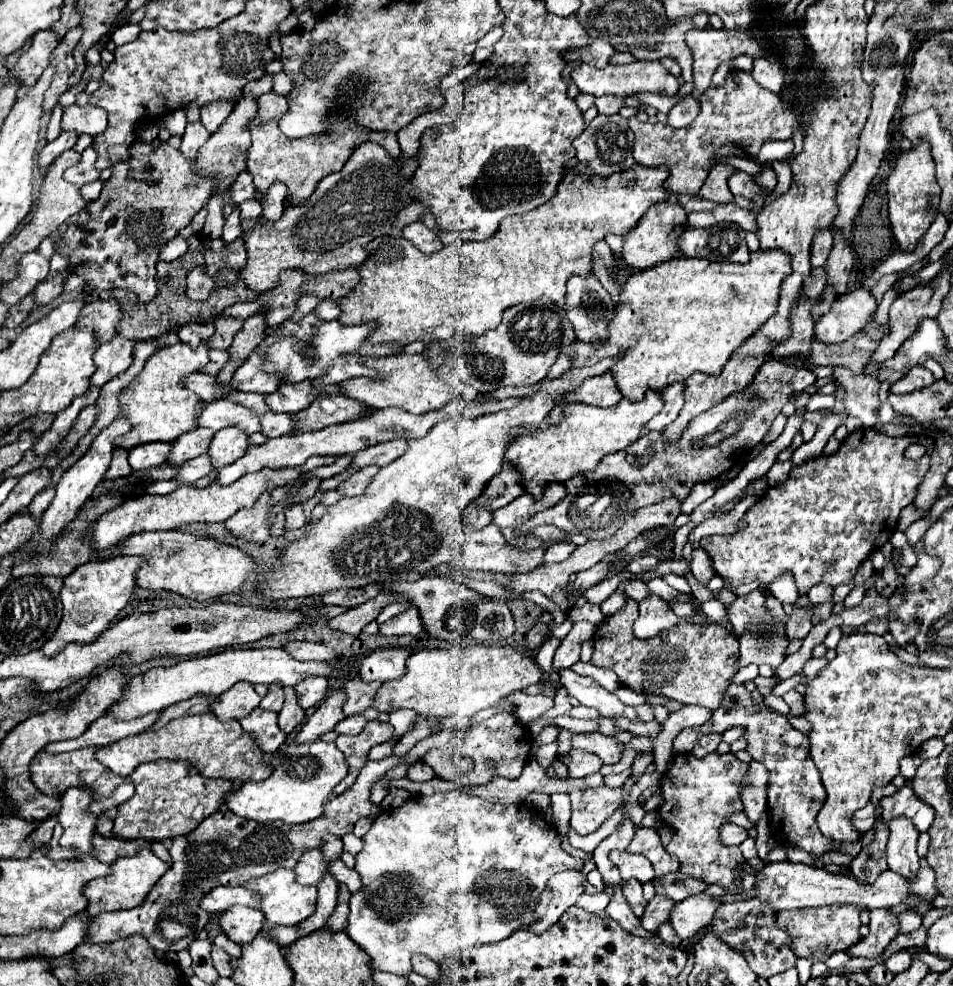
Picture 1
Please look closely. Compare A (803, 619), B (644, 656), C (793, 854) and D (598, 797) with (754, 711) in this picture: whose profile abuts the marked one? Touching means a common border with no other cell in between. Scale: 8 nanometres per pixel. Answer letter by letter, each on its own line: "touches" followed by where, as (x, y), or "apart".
A: apart
B: touches (722, 698)
C: touches (803, 850)
D: apart

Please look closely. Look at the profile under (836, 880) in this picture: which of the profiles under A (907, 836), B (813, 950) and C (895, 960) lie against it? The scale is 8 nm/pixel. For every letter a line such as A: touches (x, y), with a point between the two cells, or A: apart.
A: touches (903, 875)
B: touches (822, 905)
C: apart

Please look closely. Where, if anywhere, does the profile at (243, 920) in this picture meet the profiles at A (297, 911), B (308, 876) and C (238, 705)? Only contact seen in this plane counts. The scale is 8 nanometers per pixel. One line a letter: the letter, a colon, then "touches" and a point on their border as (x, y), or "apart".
A: touches (263, 915)
B: apart
C: apart

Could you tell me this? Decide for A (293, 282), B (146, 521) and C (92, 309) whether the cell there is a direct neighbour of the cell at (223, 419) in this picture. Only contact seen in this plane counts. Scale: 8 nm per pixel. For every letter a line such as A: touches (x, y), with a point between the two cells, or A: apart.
A: apart
B: apart
C: apart

